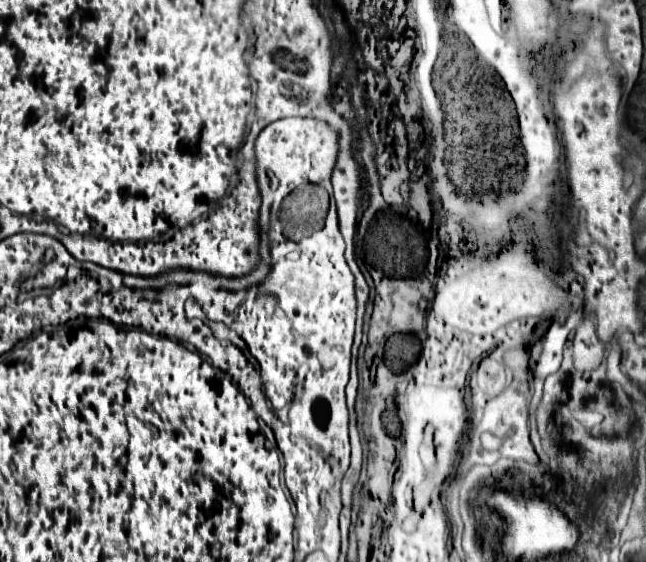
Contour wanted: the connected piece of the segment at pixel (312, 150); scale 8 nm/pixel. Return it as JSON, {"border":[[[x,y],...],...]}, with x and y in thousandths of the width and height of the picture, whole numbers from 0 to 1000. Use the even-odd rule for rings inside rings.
{"border":[[[441,208],[435,215],[426,215],[416,226],[410,226],[404,240],[398,244],[395,272],[398,272],[398,322],[404,333],[407,361],[421,361],[421,372],[435,372],[441,354],[450,351],[454,343],[457,351],[463,351],[463,343],[466,351],[475,351],[475,343],[506,340],[509,361],[512,361],[511,347],[515,345],[512,308],[522,286],[522,272],[525,272],[525,237],[509,219],[494,215],[494,212],[475,212],[475,208]]]}

